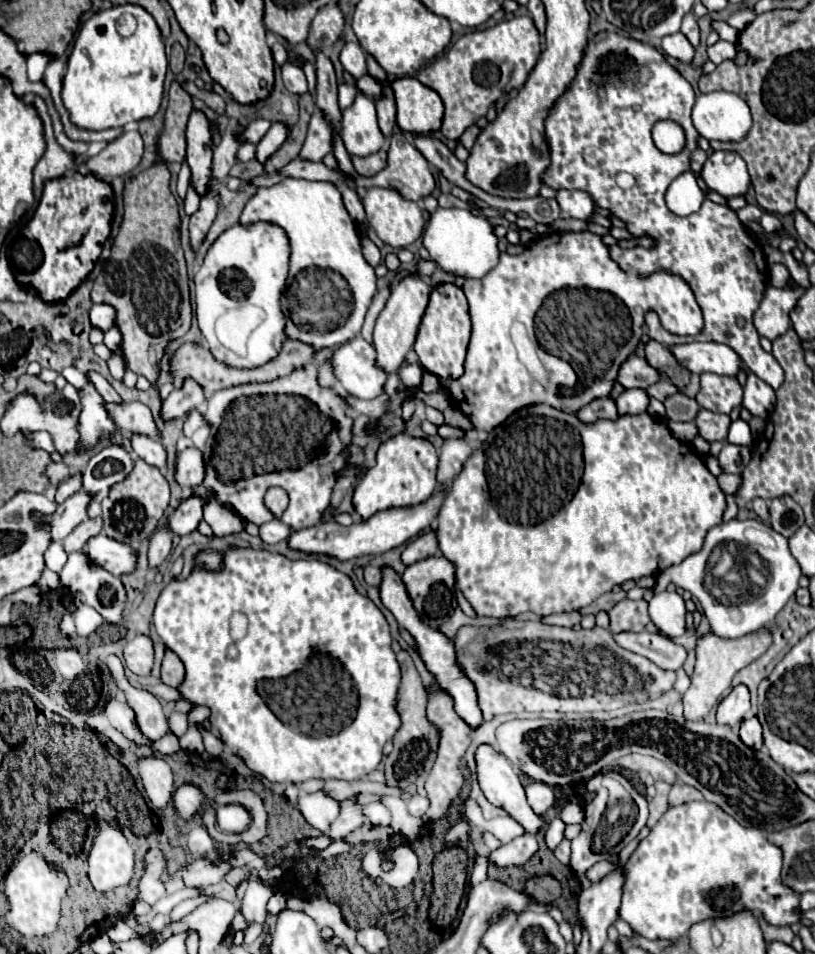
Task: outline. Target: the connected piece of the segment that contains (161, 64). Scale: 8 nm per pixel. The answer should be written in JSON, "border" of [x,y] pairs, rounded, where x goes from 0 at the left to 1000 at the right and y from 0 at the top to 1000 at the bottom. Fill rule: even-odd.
{"border":[[[153,3],[117,14],[102,24],[77,81],[77,108],[87,118],[87,127],[94,133],[121,137],[188,123],[200,106],[205,70],[207,64],[198,30],[183,12]],[[151,14],[161,14],[168,20],[168,32],[161,39],[148,39],[141,30]]]}

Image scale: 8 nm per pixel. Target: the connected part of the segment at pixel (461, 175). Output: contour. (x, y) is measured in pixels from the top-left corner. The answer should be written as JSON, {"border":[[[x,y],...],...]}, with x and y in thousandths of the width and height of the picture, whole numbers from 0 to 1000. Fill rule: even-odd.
{"border":[[[507,142],[507,152],[519,160],[519,165],[534,173],[553,194],[566,196],[568,200],[578,202],[585,209],[593,209],[600,213],[600,202],[595,202],[593,198],[583,196],[580,192],[573,190],[571,186],[571,171],[566,171],[541,148],[521,144],[521,142]]]}

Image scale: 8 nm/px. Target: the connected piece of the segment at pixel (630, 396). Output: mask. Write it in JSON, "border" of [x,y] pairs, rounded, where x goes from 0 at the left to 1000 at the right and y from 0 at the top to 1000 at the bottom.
{"border":[[[767,408],[755,422],[760,433],[789,433],[796,427],[796,414],[791,408]]]}

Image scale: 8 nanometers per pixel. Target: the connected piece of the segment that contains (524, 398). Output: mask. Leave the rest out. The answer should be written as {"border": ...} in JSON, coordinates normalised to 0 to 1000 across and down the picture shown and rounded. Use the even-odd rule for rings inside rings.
{"border":[[[725,242],[674,244],[664,251],[659,251],[652,259],[647,259],[637,267],[615,265],[615,274],[612,274],[610,282],[605,282],[605,286],[598,286],[593,292],[571,295],[568,307],[575,316],[575,329],[580,345],[578,345],[575,366],[573,366],[573,376],[571,376],[571,391],[561,399],[553,399],[551,410],[556,414],[556,422],[561,425],[561,429],[568,431],[571,435],[575,433],[575,439],[583,445],[583,450],[590,450],[590,452],[602,452],[605,448],[615,445],[615,441],[620,441],[620,437],[625,437],[627,433],[632,433],[634,429],[639,429],[644,425],[674,422],[688,431],[708,433],[713,427],[718,427],[728,418],[747,416],[762,383],[769,378],[769,374],[774,374],[779,370],[779,366],[787,357],[789,343],[791,343],[791,328],[796,324],[806,326],[811,339],[816,339],[816,343],[823,343],[823,349],[828,349],[828,351],[858,351],[863,347],[860,322],[855,320],[853,309],[838,290],[818,286],[818,284],[804,284],[804,286],[799,286],[799,290],[796,288],[784,290],[784,288],[764,284],[750,271],[747,259],[740,255],[737,246],[730,246]],[[688,303],[698,303],[701,316],[698,316],[698,311],[691,311]],[[686,313],[698,316],[698,347],[706,347],[706,374],[710,374],[710,372],[730,374],[730,397],[723,404],[706,410],[703,414],[686,414],[686,410],[691,406],[706,408],[710,401],[710,395],[706,391],[706,374],[691,372],[691,353],[686,353],[686,326],[688,326]],[[654,334],[656,334],[656,347],[659,347],[661,362],[671,370],[686,374],[686,378],[681,378],[681,383],[671,383],[674,393],[671,395],[666,393],[666,399],[659,393],[654,393],[644,381],[637,378],[634,364],[627,355],[629,336],[654,339]]]}

